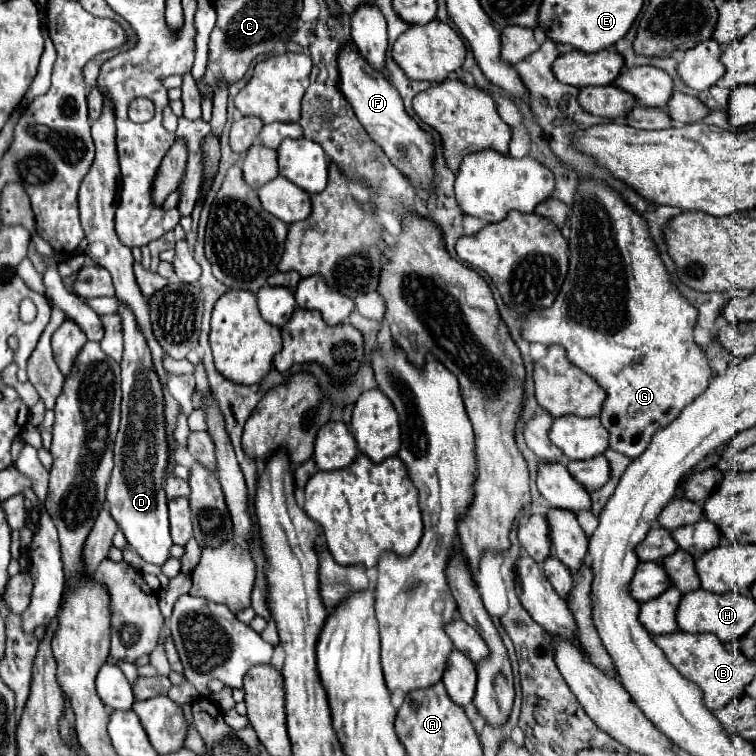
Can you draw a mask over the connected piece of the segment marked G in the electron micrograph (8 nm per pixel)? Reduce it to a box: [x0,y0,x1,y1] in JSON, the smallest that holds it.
[522,180,710,458]

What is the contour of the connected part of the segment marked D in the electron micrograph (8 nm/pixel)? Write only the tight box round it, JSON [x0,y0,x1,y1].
[106,300,170,566]

